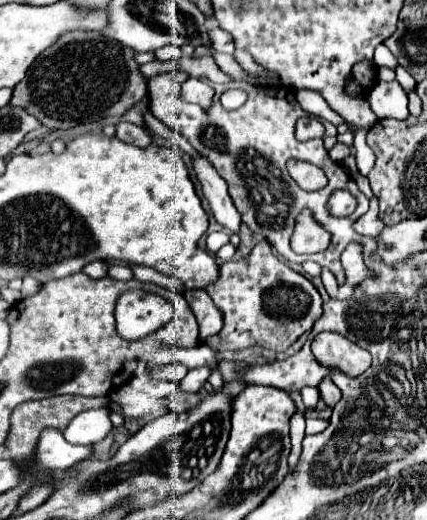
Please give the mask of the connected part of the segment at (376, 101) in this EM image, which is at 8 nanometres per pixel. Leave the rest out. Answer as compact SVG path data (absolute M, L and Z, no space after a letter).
M377 81L375 87L371 89L367 101L379 119L391 117L397 121L405 121L405 117L409 117L407 93L403 91L403 87L397 81L391 81L391 83Z

